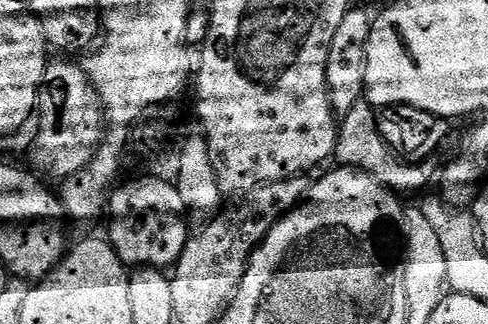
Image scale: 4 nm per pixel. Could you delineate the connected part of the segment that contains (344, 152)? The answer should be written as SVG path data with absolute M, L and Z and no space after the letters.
M362 101L358 105L354 105L354 109L350 109L350 113L346 113L339 120L334 152L335 162L345 167L355 167L357 171L365 171L368 175L373 175L379 183L383 183L385 187L396 193L426 190L428 182L432 179L430 165L432 163L405 161L389 148L379 133L377 112L377 108L373 107L371 103Z

